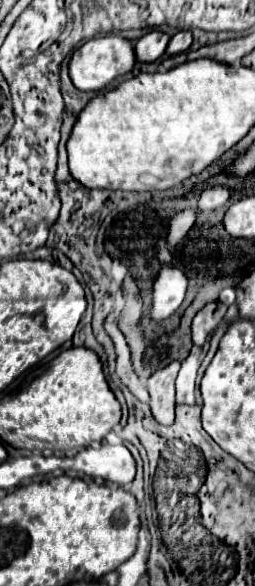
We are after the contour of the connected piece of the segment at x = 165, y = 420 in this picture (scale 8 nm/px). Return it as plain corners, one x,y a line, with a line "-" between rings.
172,361
170,365
154,371
146,385
150,395
150,409
158,423
172,425
174,423
174,379
178,375
180,363

